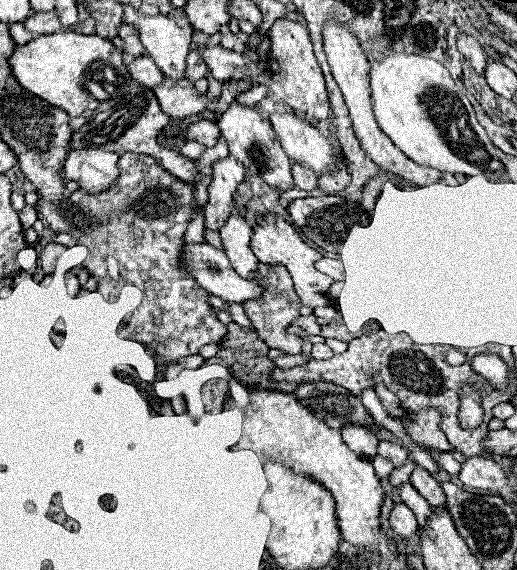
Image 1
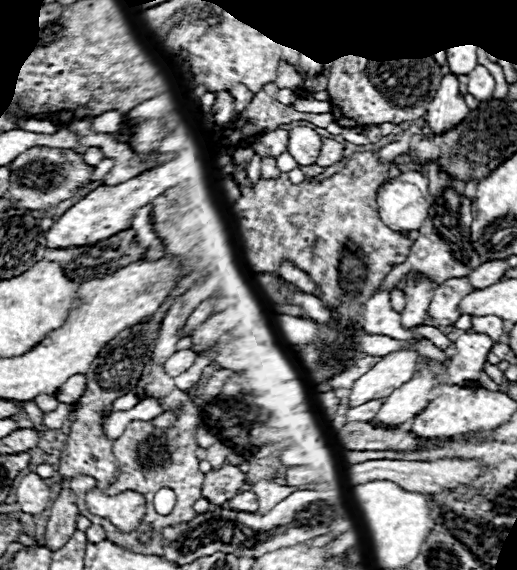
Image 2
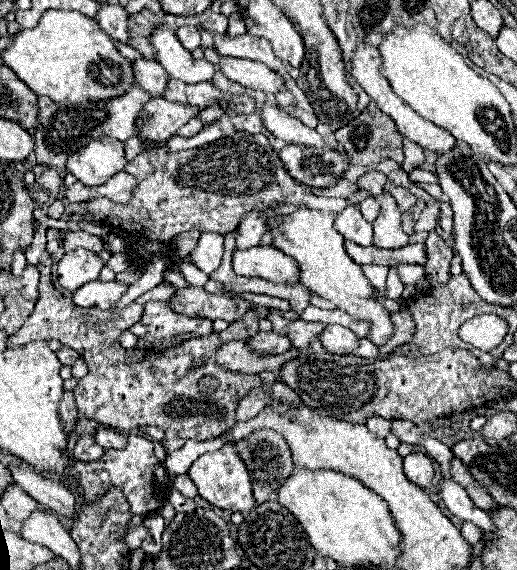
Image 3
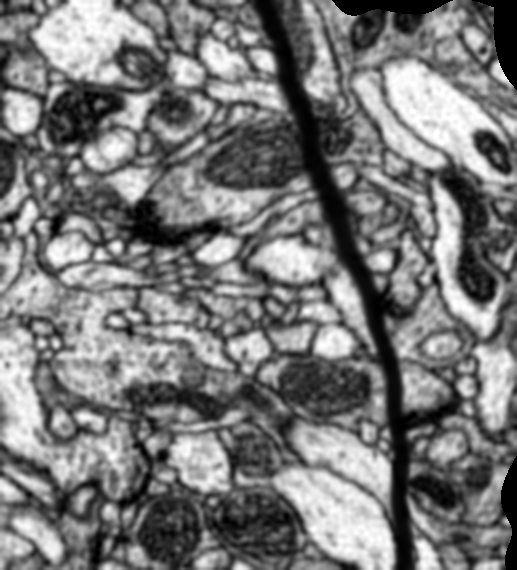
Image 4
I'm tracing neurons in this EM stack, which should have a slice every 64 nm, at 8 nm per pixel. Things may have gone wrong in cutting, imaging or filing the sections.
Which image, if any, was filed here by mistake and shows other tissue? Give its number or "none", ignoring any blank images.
none

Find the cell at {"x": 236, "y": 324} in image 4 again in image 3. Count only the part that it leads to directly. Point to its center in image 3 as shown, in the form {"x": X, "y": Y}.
{"x": 126, "y": 389}

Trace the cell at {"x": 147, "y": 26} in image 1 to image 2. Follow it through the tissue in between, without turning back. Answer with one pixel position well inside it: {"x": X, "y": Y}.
{"x": 513, "y": 300}

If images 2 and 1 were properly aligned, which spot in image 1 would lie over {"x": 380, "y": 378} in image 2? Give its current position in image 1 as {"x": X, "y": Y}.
{"x": 266, "y": 164}

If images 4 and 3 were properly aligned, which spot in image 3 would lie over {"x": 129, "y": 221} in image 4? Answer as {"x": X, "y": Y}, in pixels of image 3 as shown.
{"x": 124, "y": 229}

